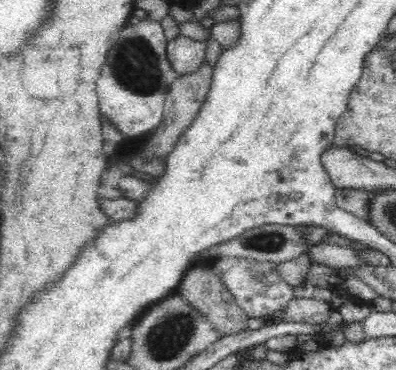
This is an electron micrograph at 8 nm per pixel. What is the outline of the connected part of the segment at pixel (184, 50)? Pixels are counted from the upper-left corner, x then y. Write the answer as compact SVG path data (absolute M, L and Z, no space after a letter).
M180 35L177 39L168 41L167 57L172 63L171 68L178 74L191 72L204 63L207 46L204 42L190 40Z

